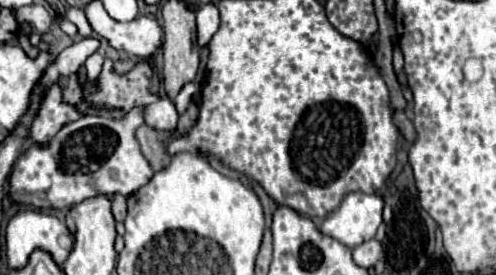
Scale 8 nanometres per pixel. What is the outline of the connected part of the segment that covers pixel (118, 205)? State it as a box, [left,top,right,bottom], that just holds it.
[112,194,126,222]

